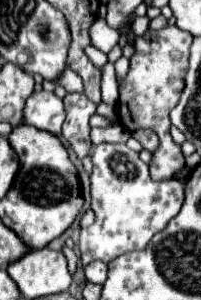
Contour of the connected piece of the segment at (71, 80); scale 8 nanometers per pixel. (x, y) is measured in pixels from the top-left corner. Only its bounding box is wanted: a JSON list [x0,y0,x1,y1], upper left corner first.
[57,67,83,93]

